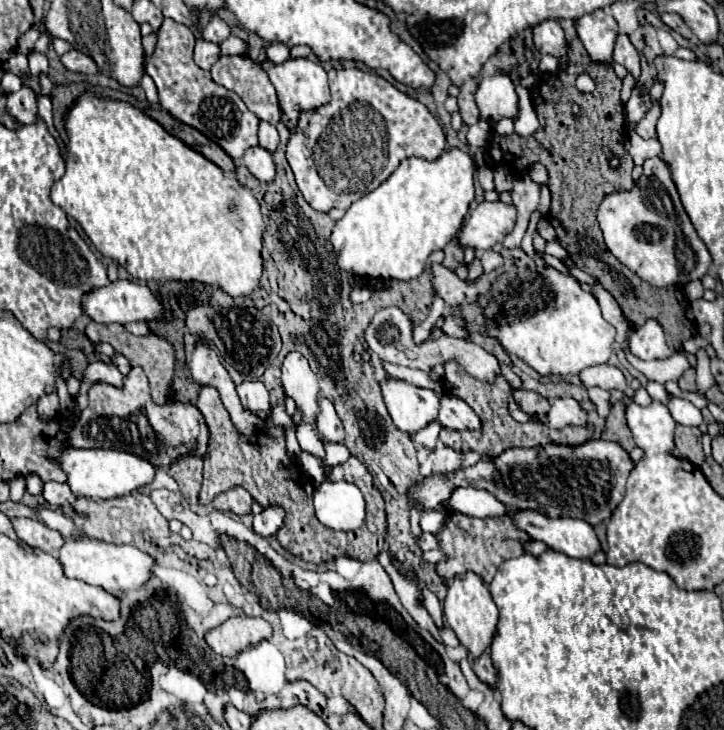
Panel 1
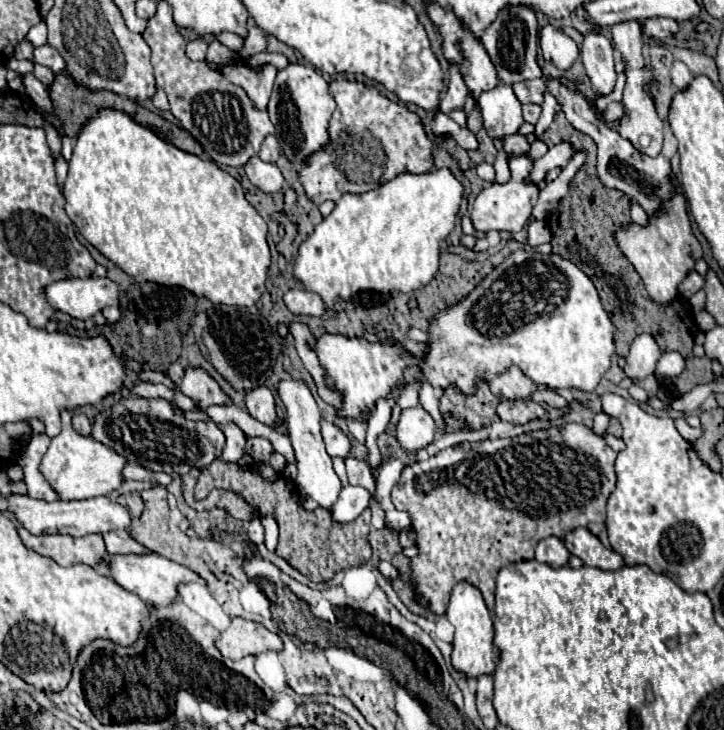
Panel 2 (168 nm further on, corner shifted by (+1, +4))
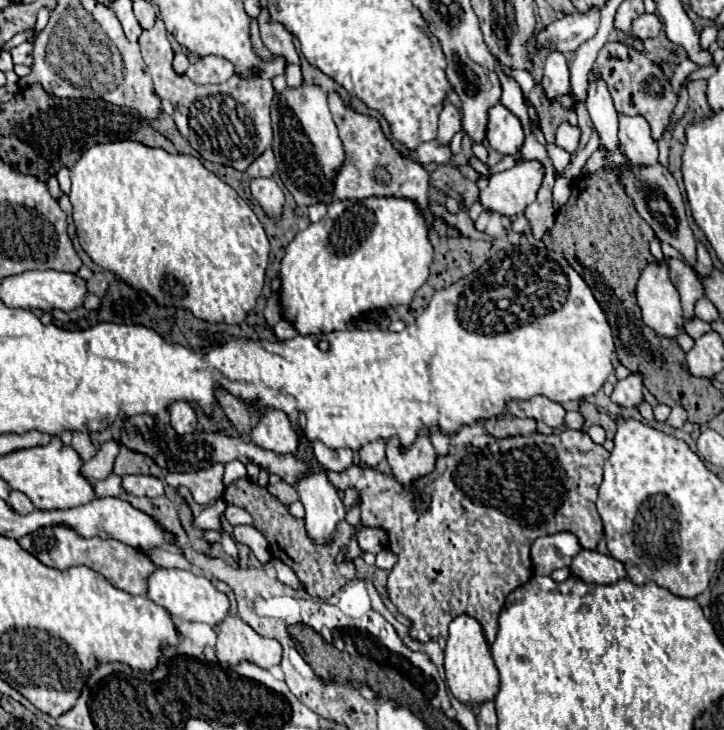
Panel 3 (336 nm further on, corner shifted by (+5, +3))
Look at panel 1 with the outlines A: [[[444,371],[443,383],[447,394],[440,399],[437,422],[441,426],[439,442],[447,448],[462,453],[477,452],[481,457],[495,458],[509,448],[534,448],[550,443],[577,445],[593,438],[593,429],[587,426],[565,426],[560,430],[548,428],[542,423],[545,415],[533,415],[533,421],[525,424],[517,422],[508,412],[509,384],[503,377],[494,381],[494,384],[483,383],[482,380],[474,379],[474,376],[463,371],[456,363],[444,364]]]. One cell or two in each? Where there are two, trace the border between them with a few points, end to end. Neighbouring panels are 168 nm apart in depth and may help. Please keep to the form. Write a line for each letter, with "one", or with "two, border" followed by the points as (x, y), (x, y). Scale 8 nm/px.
A: two, border (447, 393), (459, 397), (479, 417), (481, 426), (476, 430), (441, 428)

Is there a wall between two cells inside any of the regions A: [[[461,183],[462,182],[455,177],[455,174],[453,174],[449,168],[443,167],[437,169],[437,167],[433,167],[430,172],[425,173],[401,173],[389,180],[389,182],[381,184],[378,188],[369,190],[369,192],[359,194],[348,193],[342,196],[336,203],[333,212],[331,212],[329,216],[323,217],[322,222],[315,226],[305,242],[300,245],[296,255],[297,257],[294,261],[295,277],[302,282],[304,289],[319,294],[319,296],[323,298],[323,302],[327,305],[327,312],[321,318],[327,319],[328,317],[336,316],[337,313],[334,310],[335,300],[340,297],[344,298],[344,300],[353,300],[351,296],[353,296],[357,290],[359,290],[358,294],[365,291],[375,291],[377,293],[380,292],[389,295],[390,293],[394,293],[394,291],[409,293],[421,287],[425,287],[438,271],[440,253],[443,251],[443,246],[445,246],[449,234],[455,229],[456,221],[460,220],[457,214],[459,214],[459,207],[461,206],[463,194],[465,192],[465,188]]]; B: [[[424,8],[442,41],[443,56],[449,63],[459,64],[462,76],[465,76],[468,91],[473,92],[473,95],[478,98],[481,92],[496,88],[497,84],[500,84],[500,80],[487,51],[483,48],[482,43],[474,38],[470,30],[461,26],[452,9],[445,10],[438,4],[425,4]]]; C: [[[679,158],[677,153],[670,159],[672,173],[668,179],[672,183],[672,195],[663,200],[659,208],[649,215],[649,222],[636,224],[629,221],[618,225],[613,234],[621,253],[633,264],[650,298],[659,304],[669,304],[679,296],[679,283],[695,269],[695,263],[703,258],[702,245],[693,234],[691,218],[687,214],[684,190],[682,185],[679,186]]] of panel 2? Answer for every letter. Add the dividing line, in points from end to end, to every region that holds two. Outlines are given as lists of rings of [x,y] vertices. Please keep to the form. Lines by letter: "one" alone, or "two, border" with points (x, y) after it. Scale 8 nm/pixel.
A: one
B: one
C: one

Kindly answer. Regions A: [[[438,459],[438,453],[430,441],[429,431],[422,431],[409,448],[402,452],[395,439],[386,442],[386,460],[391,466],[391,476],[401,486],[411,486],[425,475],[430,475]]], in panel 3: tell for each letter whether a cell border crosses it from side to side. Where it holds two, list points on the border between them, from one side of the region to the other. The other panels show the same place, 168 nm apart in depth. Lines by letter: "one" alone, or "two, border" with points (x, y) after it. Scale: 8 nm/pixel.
A: one

